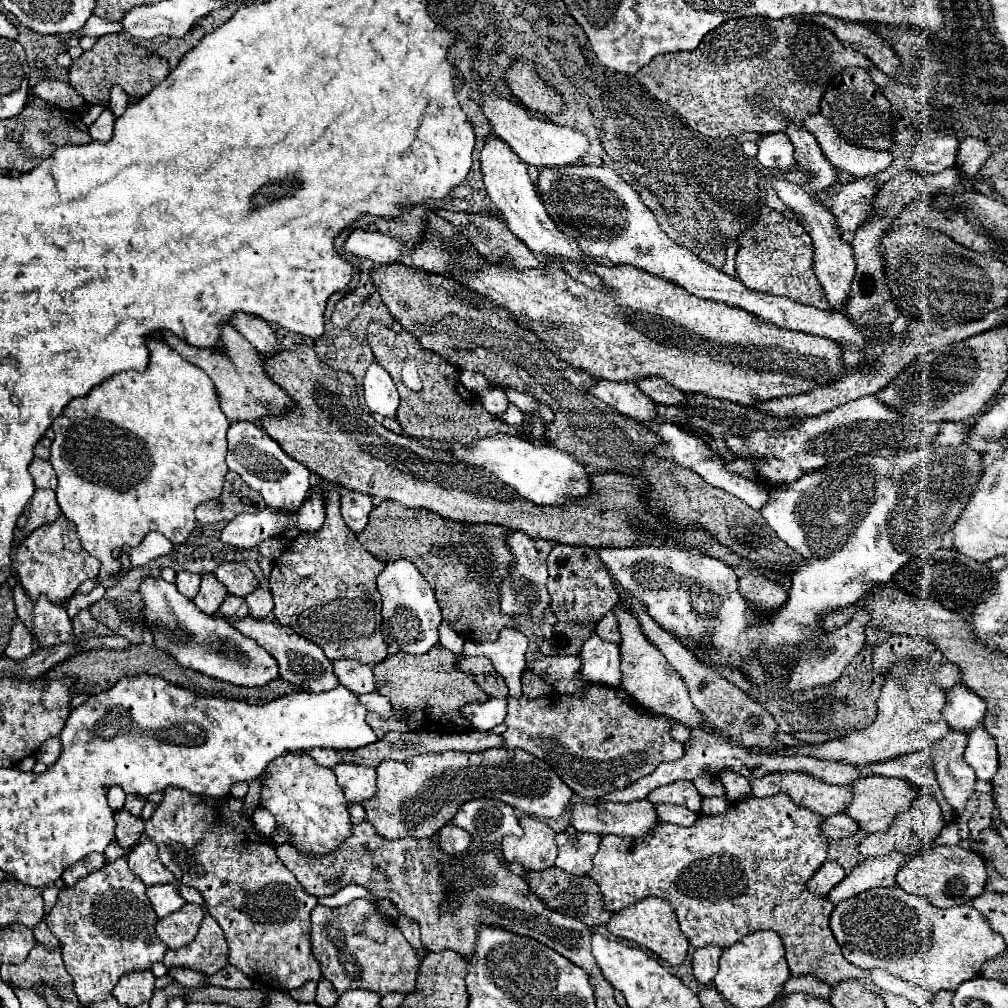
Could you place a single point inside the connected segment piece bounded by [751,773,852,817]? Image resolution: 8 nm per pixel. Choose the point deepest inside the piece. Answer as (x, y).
(809, 792)

